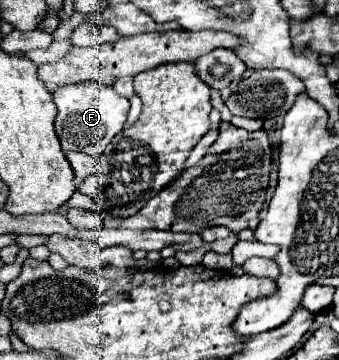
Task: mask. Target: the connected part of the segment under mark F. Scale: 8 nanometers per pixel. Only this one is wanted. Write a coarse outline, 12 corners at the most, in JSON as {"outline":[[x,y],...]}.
{"outline":[[94,81],[58,87],[62,151],[100,155],[122,131],[126,97]]}

